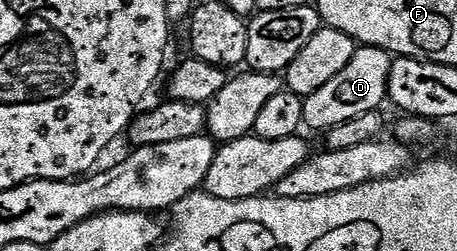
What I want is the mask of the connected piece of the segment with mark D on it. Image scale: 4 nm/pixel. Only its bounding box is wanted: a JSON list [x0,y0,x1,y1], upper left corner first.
[304,45,393,131]

